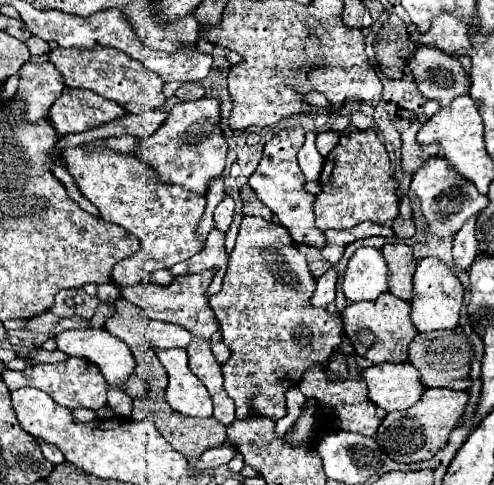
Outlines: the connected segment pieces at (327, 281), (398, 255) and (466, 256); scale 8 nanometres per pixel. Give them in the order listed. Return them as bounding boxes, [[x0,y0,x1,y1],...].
[[312,268,340,308],[382,244,416,302],[454,216,478,270]]

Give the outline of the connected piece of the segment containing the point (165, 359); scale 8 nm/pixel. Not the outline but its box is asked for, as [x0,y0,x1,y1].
[148,344,212,418]

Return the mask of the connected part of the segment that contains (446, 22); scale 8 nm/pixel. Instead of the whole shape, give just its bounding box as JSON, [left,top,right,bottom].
[412,14,470,54]

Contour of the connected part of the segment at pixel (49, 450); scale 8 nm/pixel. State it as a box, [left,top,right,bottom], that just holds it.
[40,442,66,466]

